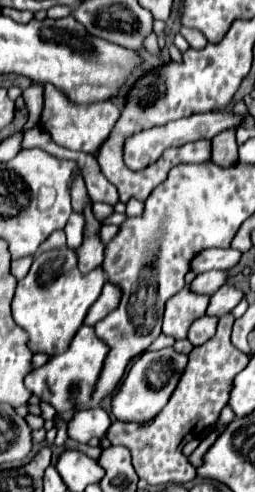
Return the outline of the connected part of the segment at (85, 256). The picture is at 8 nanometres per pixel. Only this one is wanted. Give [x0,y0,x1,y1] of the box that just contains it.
[73,209,105,273]

